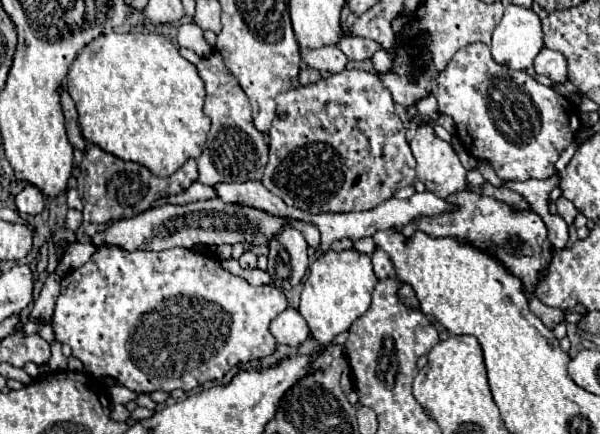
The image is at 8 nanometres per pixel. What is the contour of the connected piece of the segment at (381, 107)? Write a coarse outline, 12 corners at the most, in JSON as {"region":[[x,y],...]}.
{"region":[[377,74],[277,96],[261,180],[309,214],[371,210],[415,158]]}

